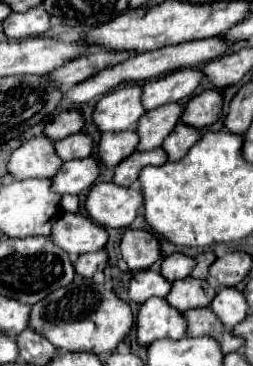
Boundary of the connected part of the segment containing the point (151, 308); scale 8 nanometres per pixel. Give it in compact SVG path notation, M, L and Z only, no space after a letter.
M164 298L146 300L136 316L136 340L140 346L148 346L158 338L178 340L186 336L186 324L182 314L174 312Z

